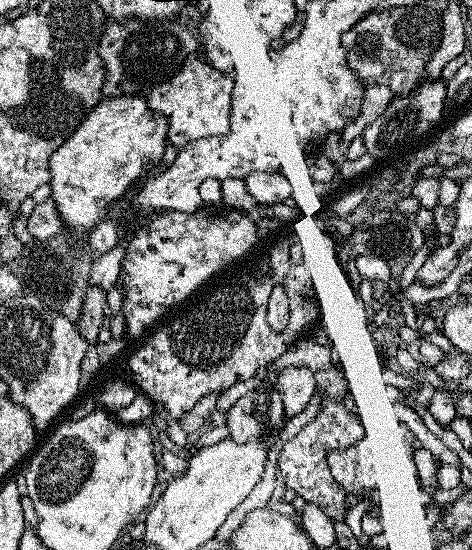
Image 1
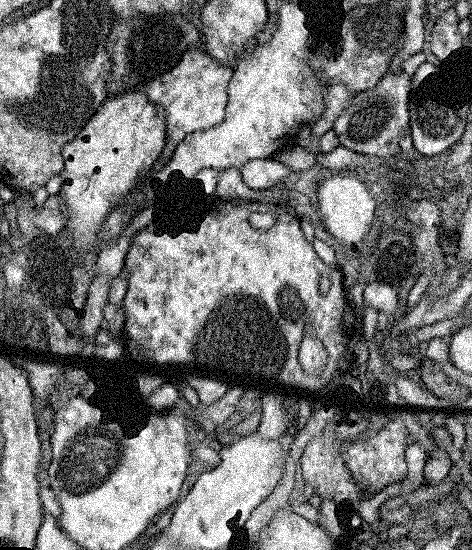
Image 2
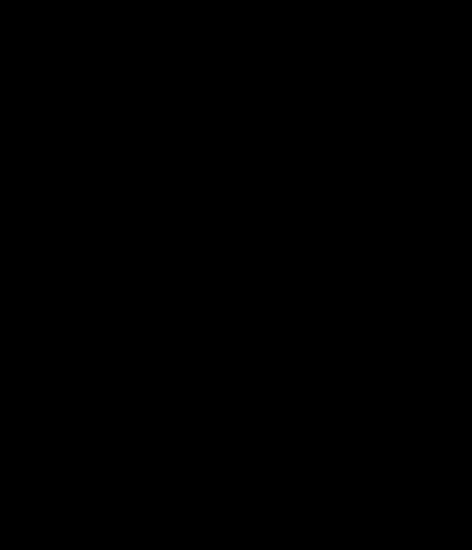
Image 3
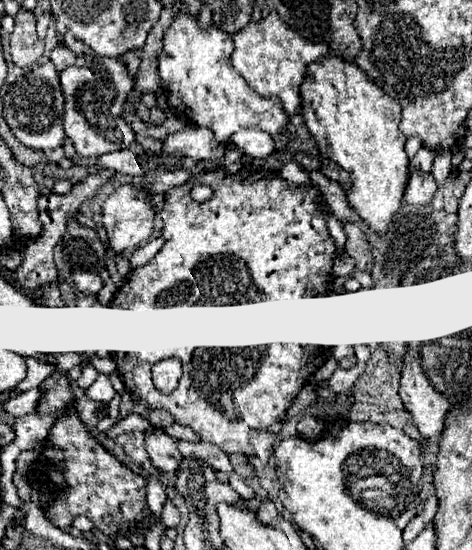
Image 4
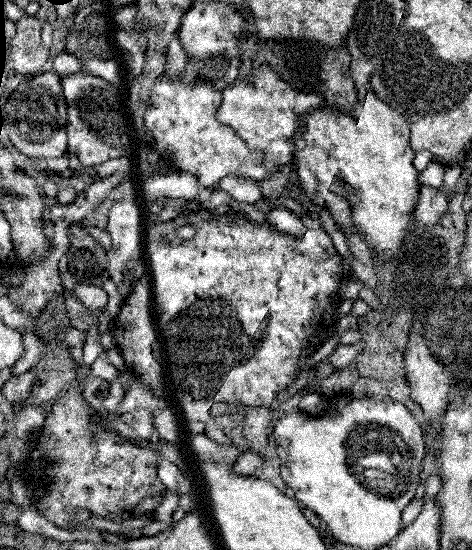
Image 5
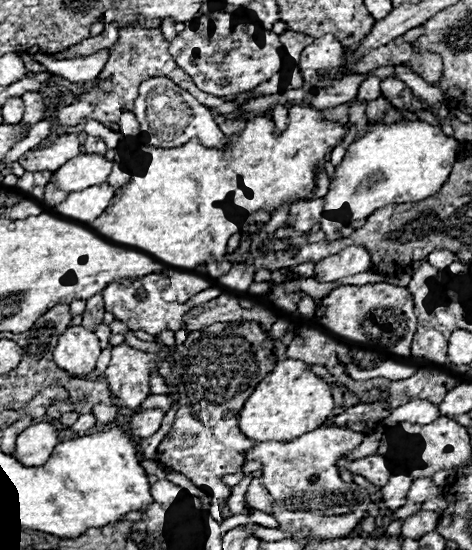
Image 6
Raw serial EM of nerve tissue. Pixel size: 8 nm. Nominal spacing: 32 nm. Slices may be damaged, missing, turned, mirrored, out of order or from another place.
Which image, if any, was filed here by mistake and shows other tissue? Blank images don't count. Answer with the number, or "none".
6

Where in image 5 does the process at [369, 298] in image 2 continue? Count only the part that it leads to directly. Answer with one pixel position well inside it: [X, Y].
[92, 298]

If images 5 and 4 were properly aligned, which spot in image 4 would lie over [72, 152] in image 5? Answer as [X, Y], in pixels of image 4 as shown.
[69, 143]

